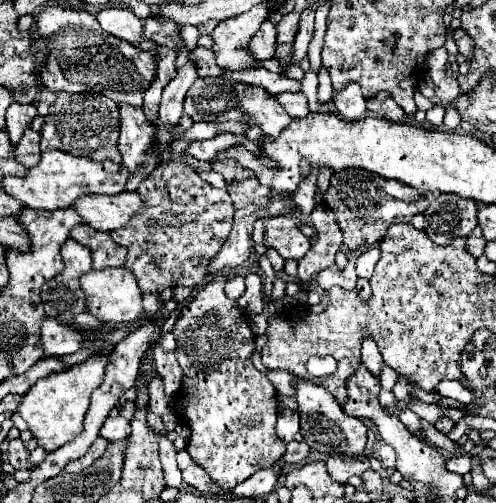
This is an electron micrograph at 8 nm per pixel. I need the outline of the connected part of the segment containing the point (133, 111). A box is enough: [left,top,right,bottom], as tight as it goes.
[118,105,156,173]

